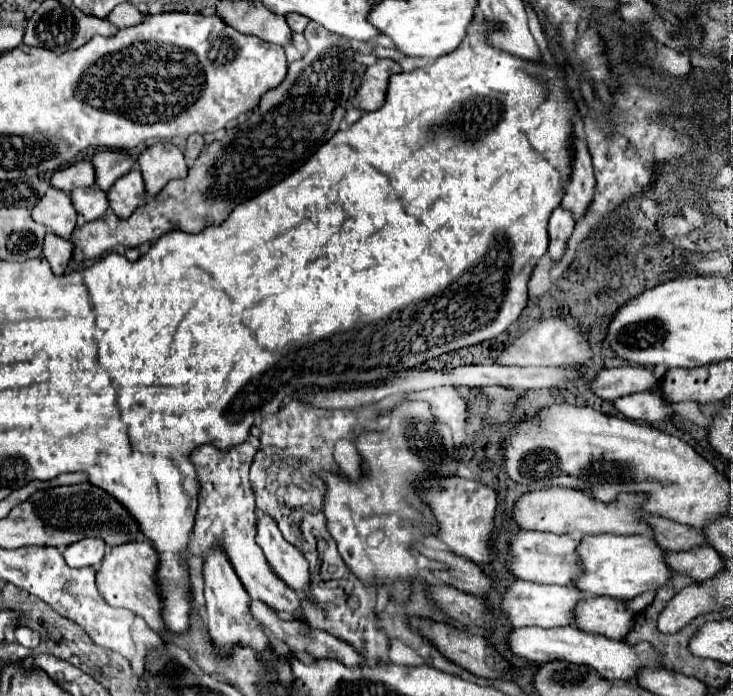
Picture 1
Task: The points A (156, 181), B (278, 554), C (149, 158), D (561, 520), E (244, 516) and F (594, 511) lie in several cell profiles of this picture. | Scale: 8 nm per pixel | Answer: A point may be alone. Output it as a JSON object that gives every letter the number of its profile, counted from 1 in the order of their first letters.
{"A":1,"B":2,"C":1,"D":3,"E":4,"F":3}

